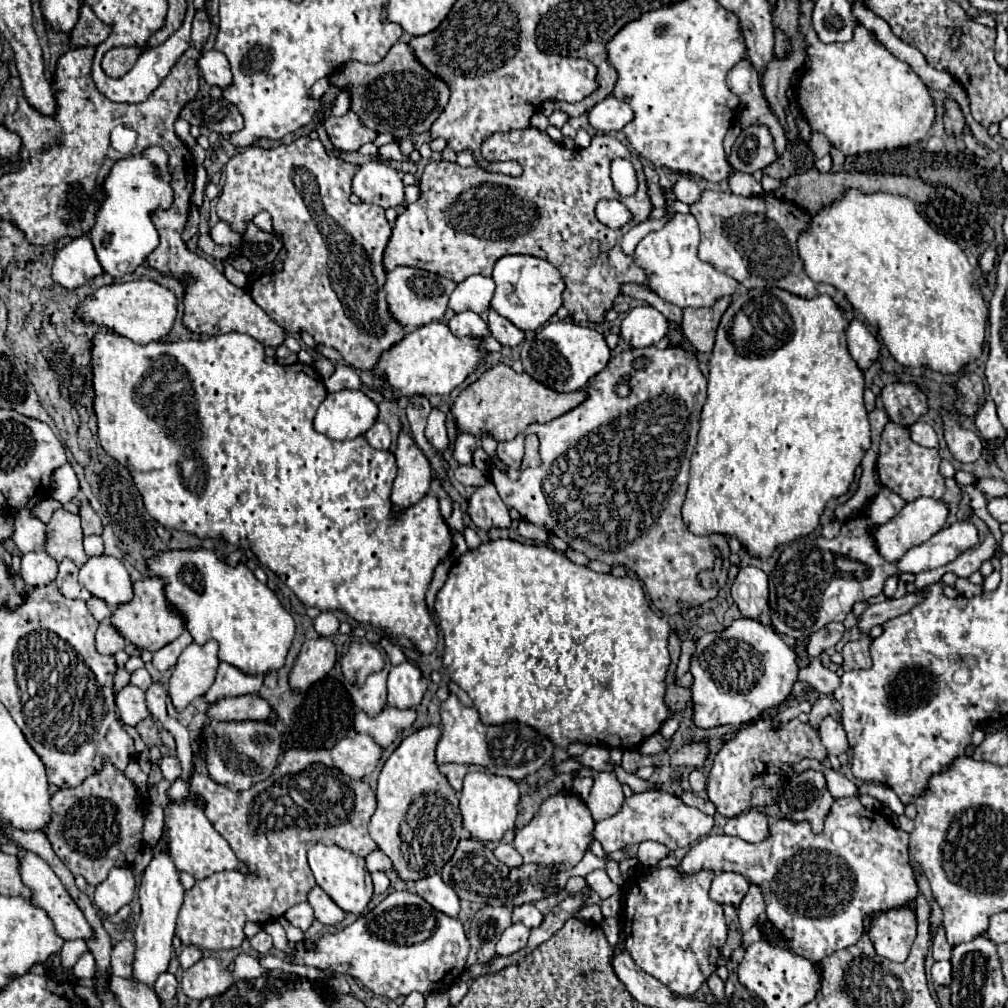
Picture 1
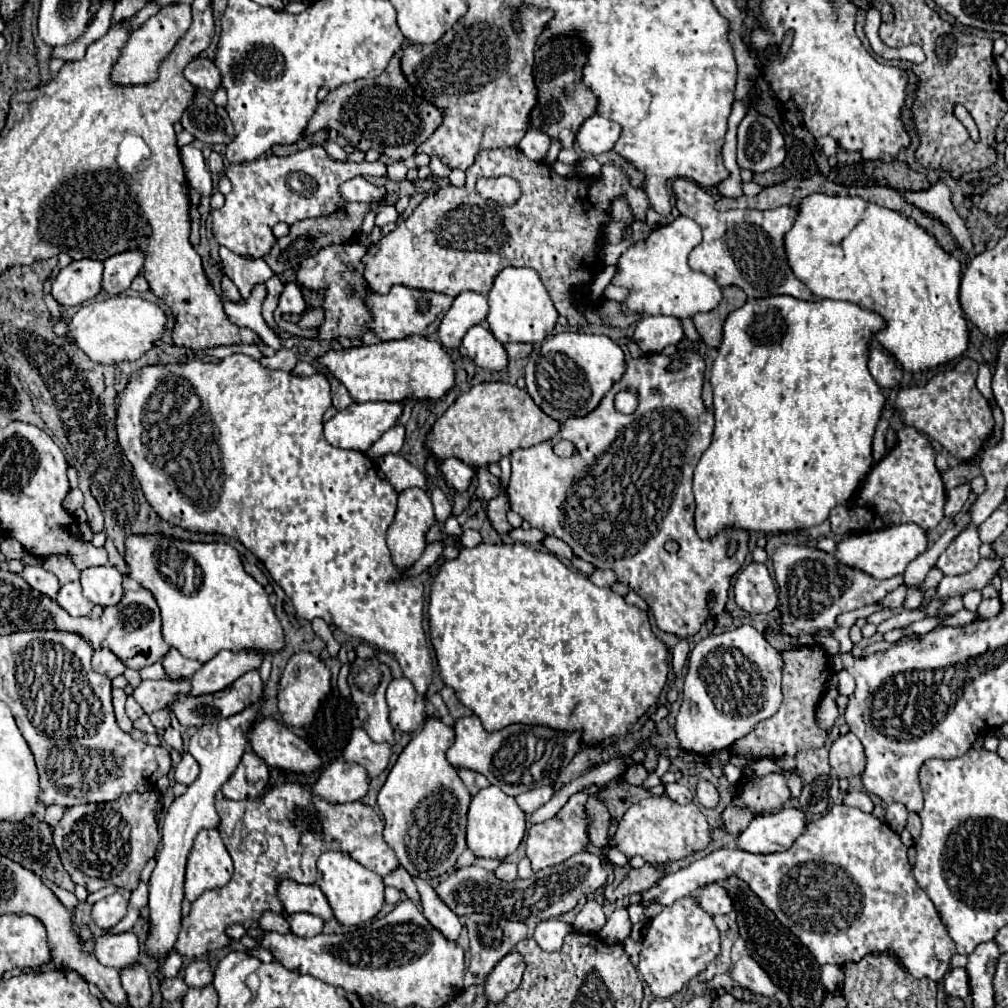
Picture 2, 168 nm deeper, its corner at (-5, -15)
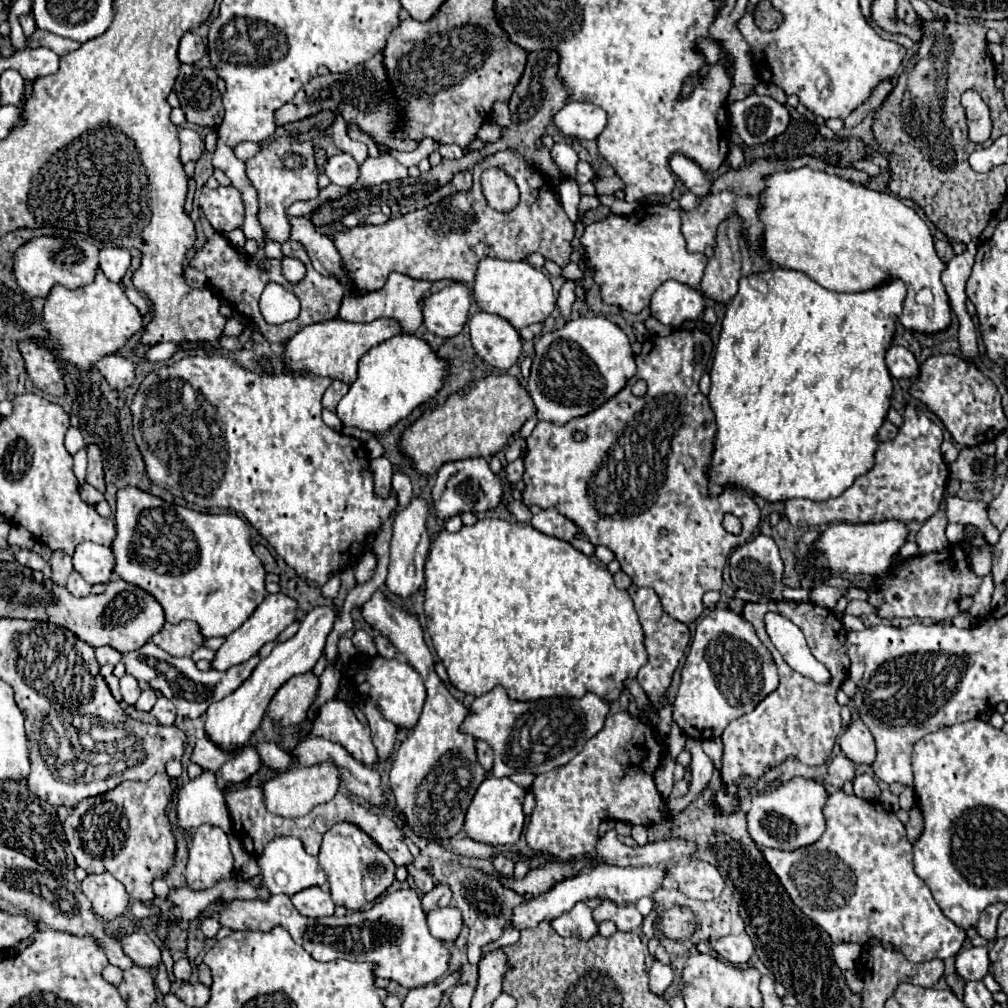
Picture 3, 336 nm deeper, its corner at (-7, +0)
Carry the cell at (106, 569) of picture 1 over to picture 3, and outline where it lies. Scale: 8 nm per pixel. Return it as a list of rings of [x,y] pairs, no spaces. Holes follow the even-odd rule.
[[[83,542],[75,548],[73,568],[89,584],[107,584],[113,574],[113,550],[101,544]]]

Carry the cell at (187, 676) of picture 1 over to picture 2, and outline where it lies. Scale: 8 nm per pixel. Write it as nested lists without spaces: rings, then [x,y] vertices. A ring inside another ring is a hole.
[[[223,649],[193,675],[191,695],[217,693],[225,689],[247,671],[259,669],[263,659],[265,659],[263,651],[241,649],[239,653],[235,653],[235,651]]]

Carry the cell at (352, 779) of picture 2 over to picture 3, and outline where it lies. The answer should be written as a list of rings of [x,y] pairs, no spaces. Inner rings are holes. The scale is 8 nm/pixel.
[[[325,762],[325,764],[307,766],[307,768],[297,766],[263,784],[265,804],[267,804],[267,810],[279,816],[289,816],[289,818],[305,816],[313,806],[329,802],[337,794],[339,784],[341,784],[341,770],[335,764]]]

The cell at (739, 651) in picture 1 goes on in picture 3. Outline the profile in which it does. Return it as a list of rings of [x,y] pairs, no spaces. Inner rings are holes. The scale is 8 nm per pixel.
[[[715,608],[695,630],[681,672],[679,694],[673,702],[673,720],[689,738],[705,740],[721,736],[731,720],[751,712],[777,688],[777,684],[777,666],[771,652],[761,644],[757,632],[753,632],[753,624],[749,624],[739,612]]]

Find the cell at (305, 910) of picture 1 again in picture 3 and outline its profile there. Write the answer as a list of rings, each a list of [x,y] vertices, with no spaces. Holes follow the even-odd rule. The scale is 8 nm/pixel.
[[[305,888],[291,896],[293,906],[301,912],[301,916],[307,918],[319,918],[319,916],[331,916],[335,910],[335,904],[331,900],[331,894],[327,888]]]

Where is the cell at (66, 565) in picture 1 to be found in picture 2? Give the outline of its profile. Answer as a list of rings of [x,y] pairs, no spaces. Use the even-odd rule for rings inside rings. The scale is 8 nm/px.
[[[73,581],[73,583],[67,583],[61,587],[59,595],[57,595],[57,603],[73,617],[81,617],[81,615],[89,615],[91,609],[93,609],[93,603],[87,601],[81,593],[81,587],[79,587],[79,581]]]

